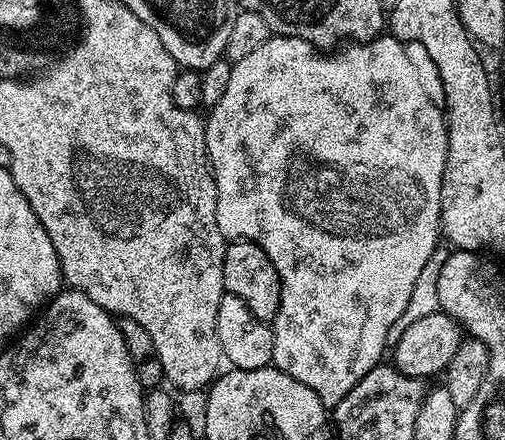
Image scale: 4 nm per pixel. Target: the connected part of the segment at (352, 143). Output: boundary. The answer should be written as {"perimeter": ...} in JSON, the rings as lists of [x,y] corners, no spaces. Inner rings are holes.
{"perimeter":[[[271,35],[255,51],[232,64],[229,87],[225,87],[225,95],[221,95],[221,99],[216,105],[210,106],[208,113],[211,114],[206,114],[205,117],[207,126],[205,143],[207,144],[207,159],[211,163],[211,173],[215,177],[215,186],[217,187],[217,227],[221,231],[224,241],[228,243],[233,241],[257,243],[263,248],[265,255],[269,255],[269,259],[273,259],[273,267],[277,267],[277,275],[281,283],[281,303],[273,322],[275,331],[275,342],[273,343],[274,368],[280,369],[282,373],[293,379],[297,379],[297,383],[305,383],[305,387],[309,387],[309,391],[313,391],[317,395],[317,399],[321,399],[323,405],[333,407],[337,403],[341,403],[341,399],[345,399],[345,395],[349,395],[349,391],[353,391],[353,387],[357,387],[357,383],[361,383],[361,379],[365,375],[369,375],[369,371],[373,371],[373,367],[384,360],[383,352],[386,349],[388,352],[389,349],[387,340],[389,331],[393,327],[393,323],[397,323],[397,319],[401,319],[401,315],[405,315],[405,307],[409,307],[409,299],[413,295],[413,286],[417,284],[421,270],[424,269],[425,263],[429,263],[429,255],[433,255],[433,251],[440,248],[441,245],[443,227],[441,223],[441,183],[445,175],[445,159],[447,158],[447,100],[441,83],[441,75],[433,63],[433,59],[429,59],[429,51],[425,51],[425,47],[421,47],[421,43],[416,41],[409,41],[404,44],[396,37],[380,35],[374,37],[372,41],[347,43],[334,51],[320,51],[305,39]]]}

